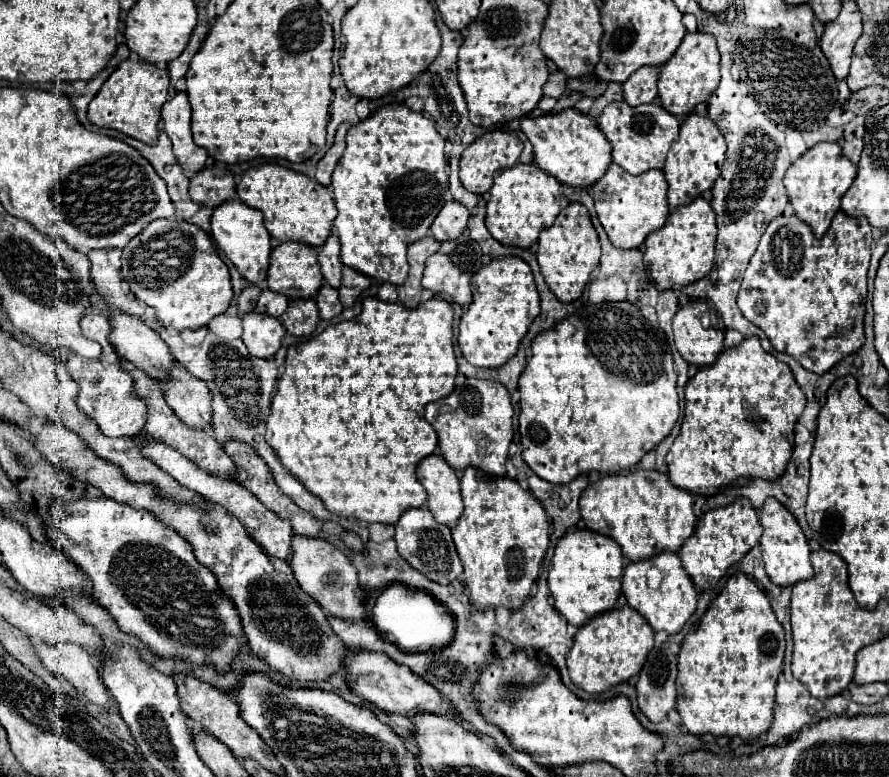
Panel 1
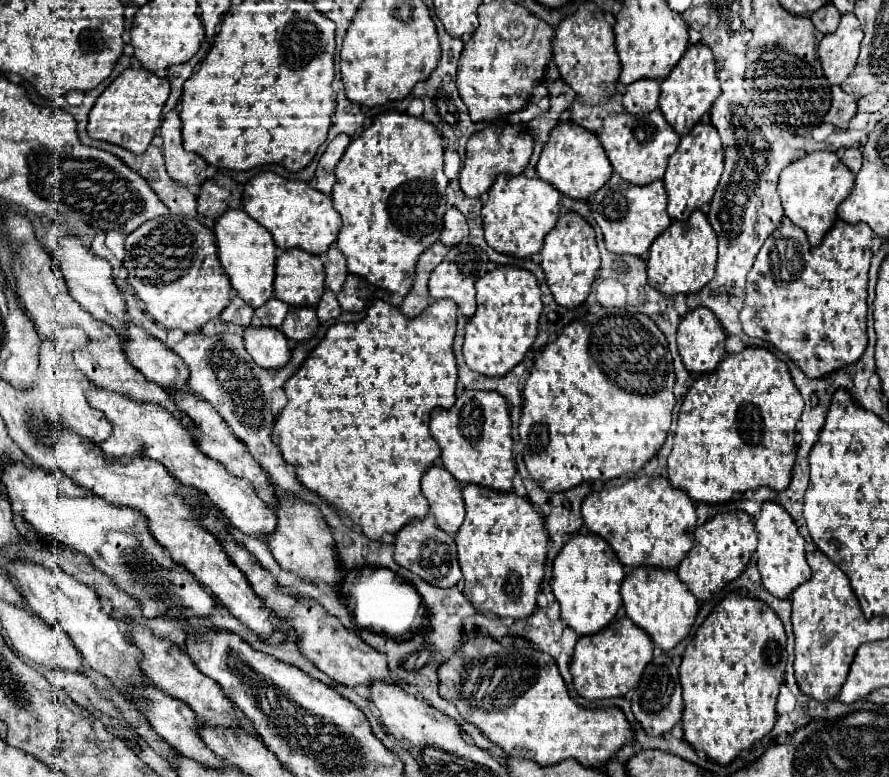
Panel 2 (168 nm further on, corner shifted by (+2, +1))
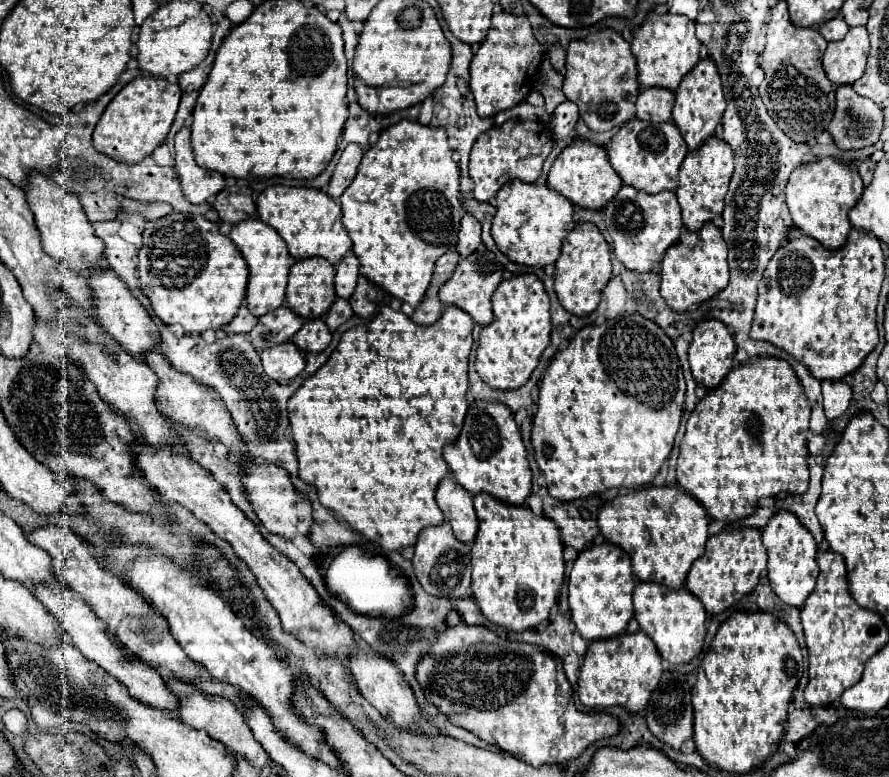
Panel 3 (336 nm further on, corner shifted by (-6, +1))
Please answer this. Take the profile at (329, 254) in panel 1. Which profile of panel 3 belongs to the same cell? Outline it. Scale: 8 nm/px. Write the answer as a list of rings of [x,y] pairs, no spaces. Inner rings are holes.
[[[348,252],[338,264],[336,264],[336,278],[334,278],[334,286],[336,286],[336,294],[342,298],[350,298],[352,290],[356,288],[356,280],[358,280],[358,258]]]

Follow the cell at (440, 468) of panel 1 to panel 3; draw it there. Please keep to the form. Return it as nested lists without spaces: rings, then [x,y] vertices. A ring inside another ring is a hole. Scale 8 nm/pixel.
[[[444,476],[436,490],[436,502],[444,512],[444,520],[450,522],[456,538],[460,542],[472,542],[478,532],[472,494],[464,490],[452,476]]]

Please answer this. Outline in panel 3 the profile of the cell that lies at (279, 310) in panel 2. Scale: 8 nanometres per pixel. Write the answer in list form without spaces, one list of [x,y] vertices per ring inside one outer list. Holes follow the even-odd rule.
[[[280,306],[258,318],[258,324],[250,332],[256,350],[264,346],[274,346],[274,342],[288,342],[296,330],[302,326],[302,318],[296,316],[288,306]],[[264,332],[270,332],[270,338],[264,338]]]

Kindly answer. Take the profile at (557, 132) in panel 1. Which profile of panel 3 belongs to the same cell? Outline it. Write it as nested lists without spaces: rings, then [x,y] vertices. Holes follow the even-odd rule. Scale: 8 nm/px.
[[[574,138],[554,160],[548,172],[548,186],[582,208],[600,210],[620,190],[622,180],[616,170],[612,170],[612,164],[608,162],[606,150],[602,146],[584,138]]]

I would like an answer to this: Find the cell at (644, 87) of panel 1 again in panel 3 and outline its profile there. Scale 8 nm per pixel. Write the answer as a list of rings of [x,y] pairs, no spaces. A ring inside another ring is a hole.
[[[642,88],[636,100],[636,118],[650,122],[666,122],[672,116],[674,94],[666,88]]]

